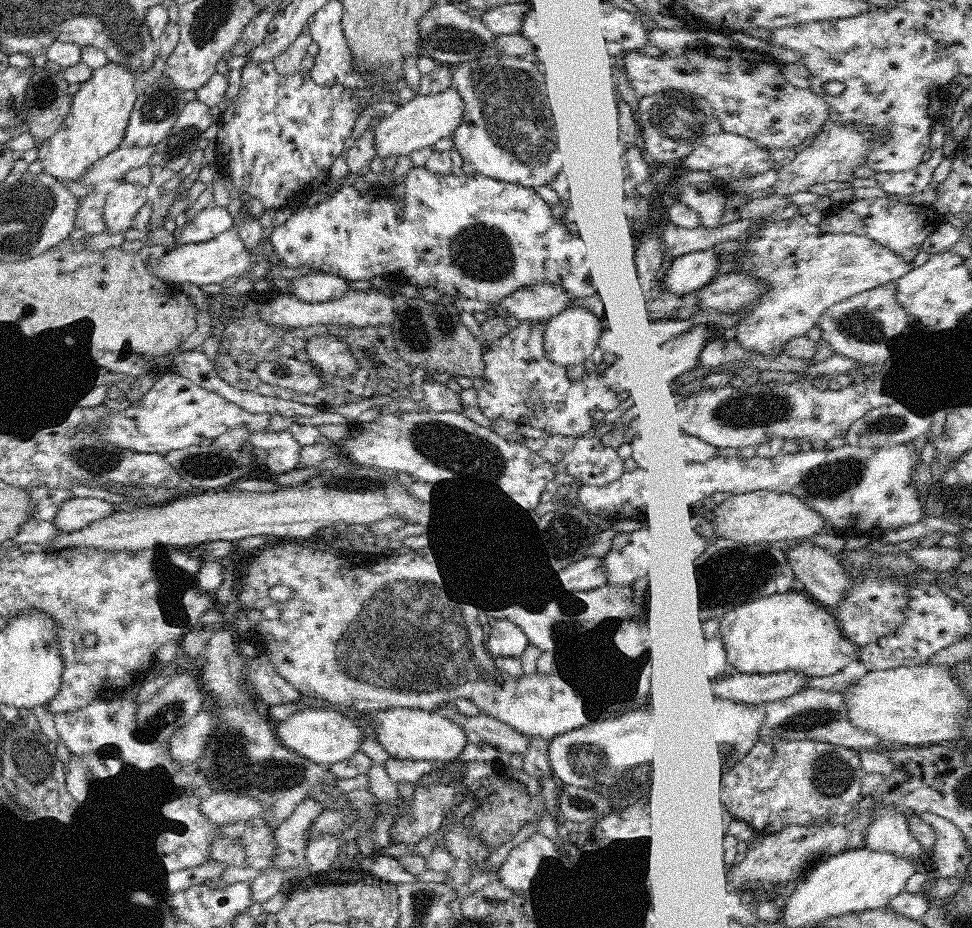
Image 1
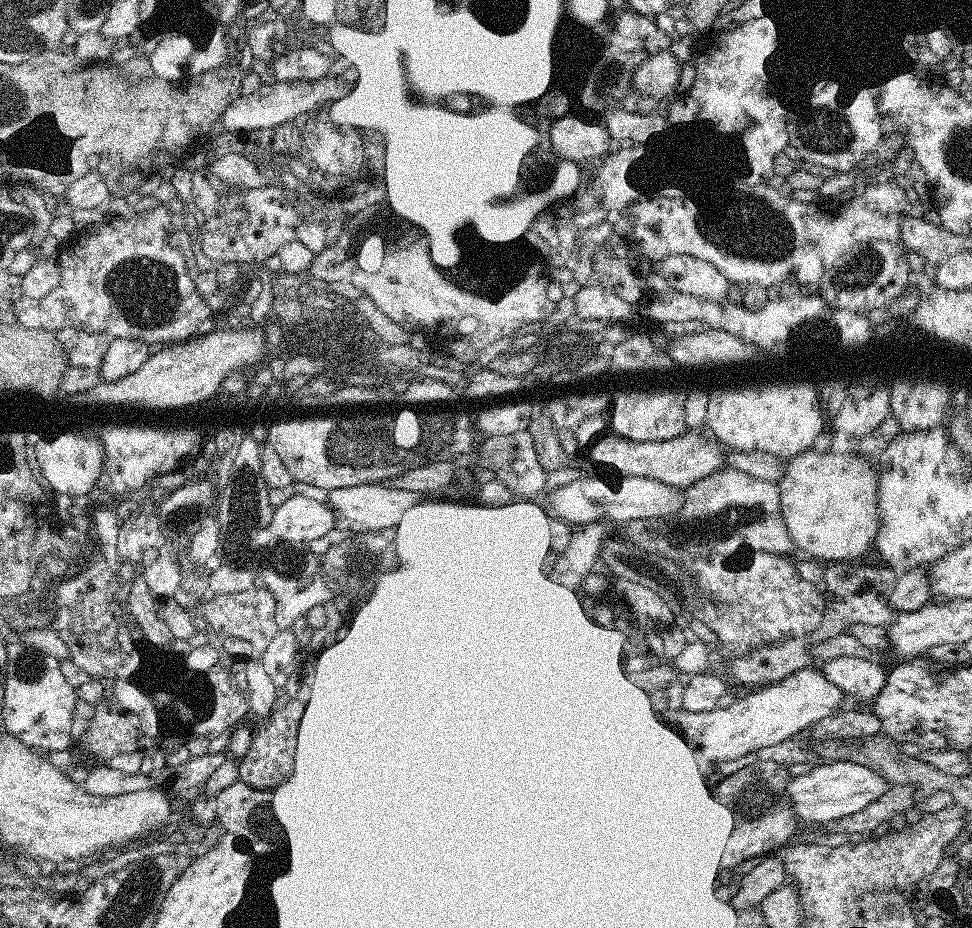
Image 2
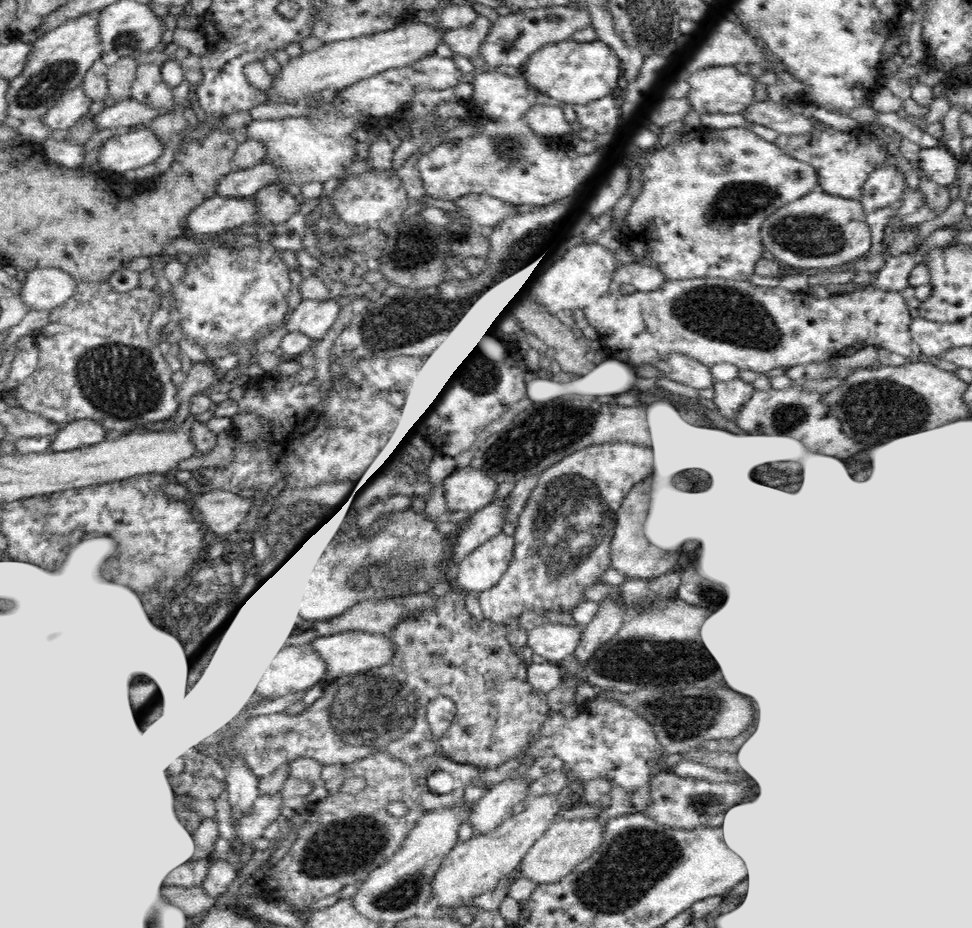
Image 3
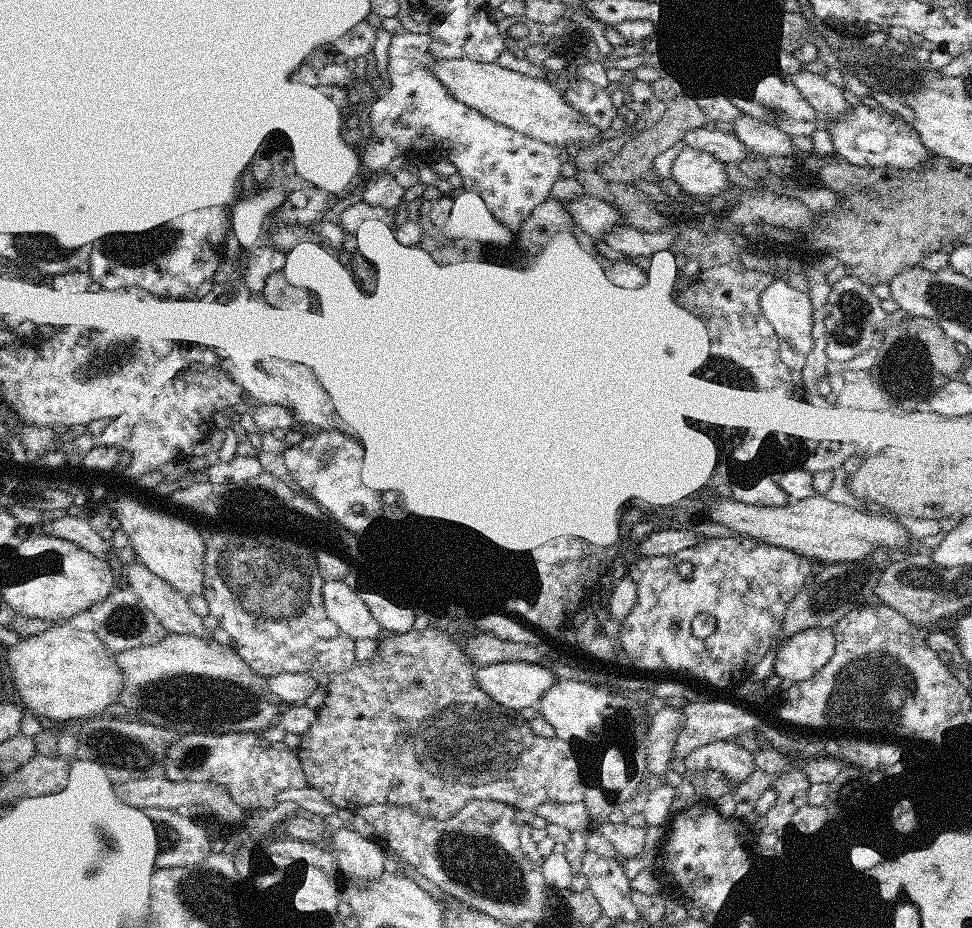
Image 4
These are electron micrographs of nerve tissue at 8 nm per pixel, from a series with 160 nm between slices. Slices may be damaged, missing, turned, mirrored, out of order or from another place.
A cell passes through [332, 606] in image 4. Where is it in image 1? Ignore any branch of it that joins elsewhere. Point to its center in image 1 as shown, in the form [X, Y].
[506, 639]

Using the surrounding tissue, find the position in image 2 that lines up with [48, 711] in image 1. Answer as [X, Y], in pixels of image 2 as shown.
[111, 496]

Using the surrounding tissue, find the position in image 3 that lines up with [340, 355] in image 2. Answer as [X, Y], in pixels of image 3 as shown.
[342, 447]

